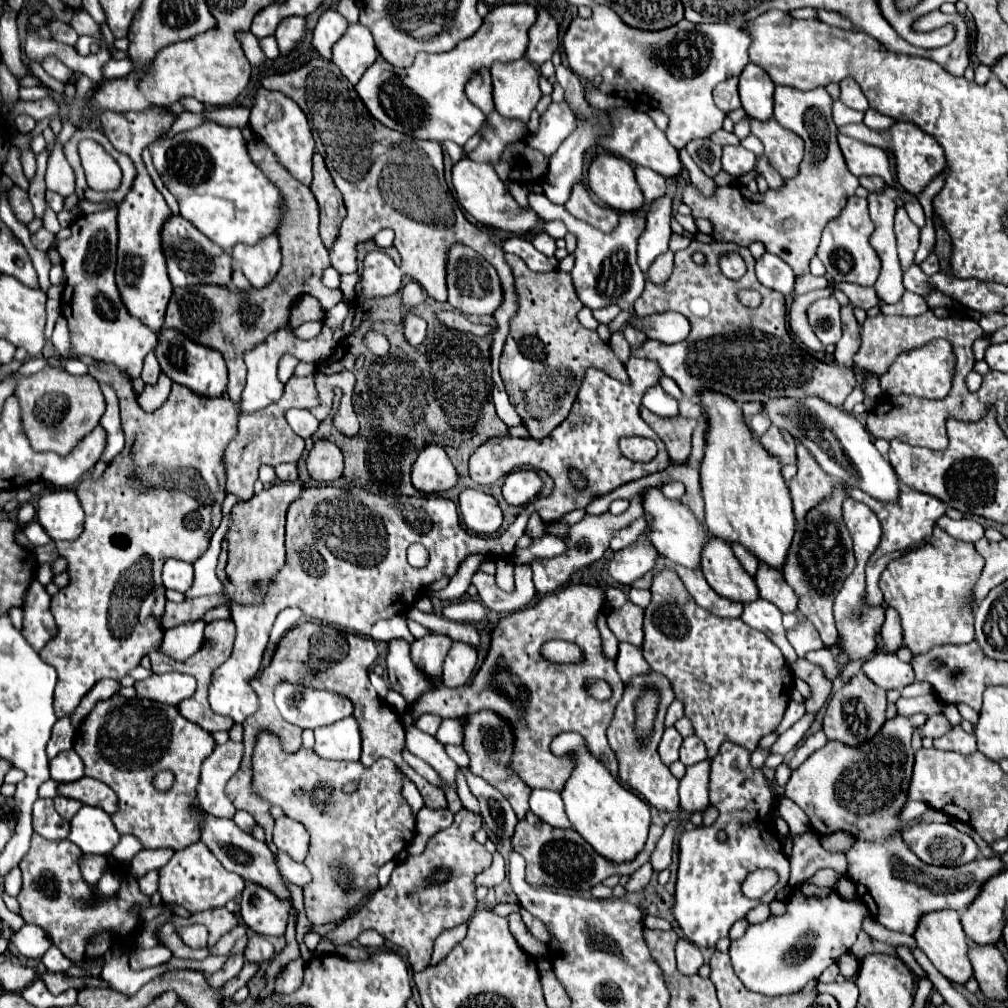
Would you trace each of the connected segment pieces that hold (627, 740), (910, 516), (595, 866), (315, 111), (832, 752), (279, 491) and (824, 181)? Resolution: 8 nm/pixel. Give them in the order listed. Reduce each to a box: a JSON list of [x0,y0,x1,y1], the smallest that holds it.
[[606,670,680,812],[846,486,946,604],[512,812,664,892],[262,58,522,426],[784,714,1006,934],[160,482,302,628],[684,86,858,274]]

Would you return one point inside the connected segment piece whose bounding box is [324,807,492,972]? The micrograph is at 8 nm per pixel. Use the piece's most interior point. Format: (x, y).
(411, 911)

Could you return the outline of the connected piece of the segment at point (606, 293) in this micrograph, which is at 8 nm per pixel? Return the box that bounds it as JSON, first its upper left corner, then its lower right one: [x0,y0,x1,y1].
[530,194,646,310]

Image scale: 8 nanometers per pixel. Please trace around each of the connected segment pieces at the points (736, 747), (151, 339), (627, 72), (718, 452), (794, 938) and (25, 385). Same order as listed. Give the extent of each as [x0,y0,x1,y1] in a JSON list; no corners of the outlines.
[[672,742,790,944],[57,208,158,378],[564,6,750,148],[700,394,796,572],[730,882,868,996],[14,366,106,456]]

